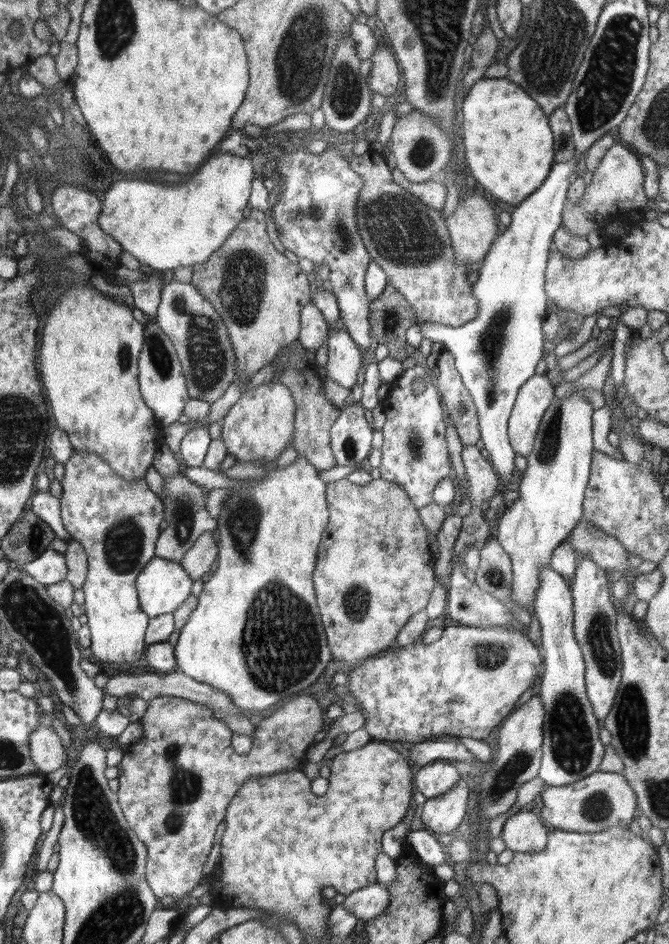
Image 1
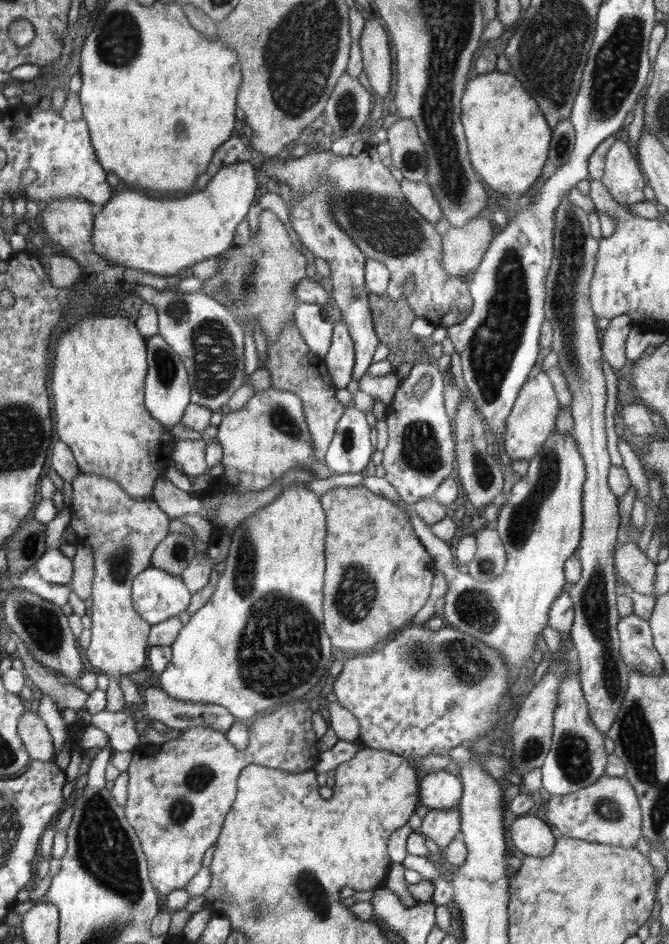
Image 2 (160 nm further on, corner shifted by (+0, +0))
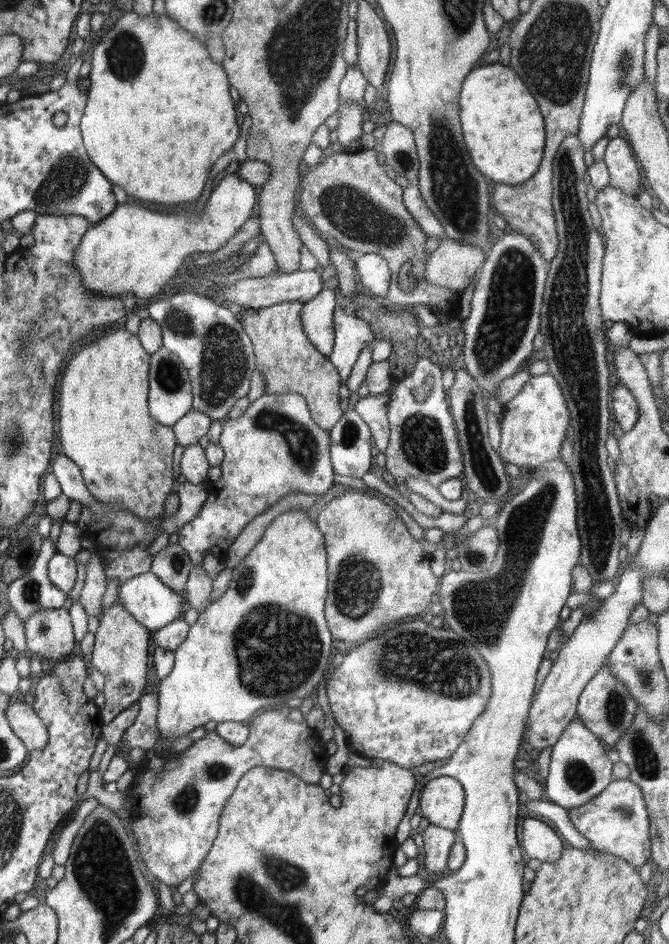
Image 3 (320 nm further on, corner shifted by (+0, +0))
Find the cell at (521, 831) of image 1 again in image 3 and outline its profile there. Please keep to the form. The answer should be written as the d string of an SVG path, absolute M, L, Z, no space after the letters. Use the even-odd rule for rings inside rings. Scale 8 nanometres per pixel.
M532 816L524 820L522 828L521 848L530 858L540 862L556 862L560 858L564 842L547 823Z

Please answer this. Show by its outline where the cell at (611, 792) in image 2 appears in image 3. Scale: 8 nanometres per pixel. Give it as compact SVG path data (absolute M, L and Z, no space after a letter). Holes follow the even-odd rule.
M630 779L613 780L610 784L598 794L598 797L586 802L577 808L568 808L568 816L572 824L578 829L578 832L590 841L595 850L613 854L623 858L628 864L631 864L636 870L640 870L646 862L651 861L651 838L649 833L649 814L646 803L642 798L642 791L637 784Z

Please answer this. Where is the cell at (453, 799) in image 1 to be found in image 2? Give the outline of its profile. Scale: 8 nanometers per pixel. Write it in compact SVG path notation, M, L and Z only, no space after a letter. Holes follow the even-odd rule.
M430 808L418 828L424 837L433 840L444 851L445 848L460 834L460 813L458 808L438 810Z

